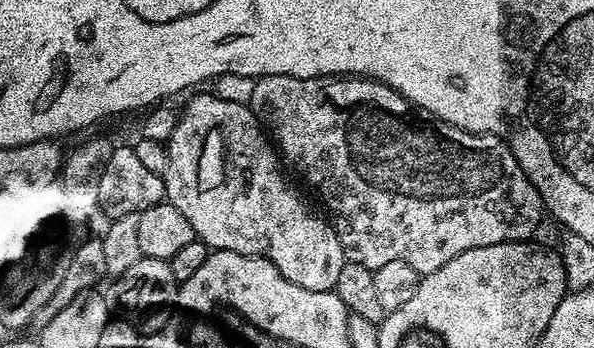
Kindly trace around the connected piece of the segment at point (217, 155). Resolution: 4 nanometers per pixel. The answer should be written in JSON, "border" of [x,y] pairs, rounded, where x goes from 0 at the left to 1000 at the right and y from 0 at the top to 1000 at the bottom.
{"border":[[[374,276],[323,279],[313,302],[305,302],[283,434],[288,474],[306,471],[306,529],[281,526],[279,575],[316,626],[332,687],[369,724],[441,736],[458,753],[485,810],[498,810],[498,822],[512,822],[512,833],[552,839],[562,830],[566,799],[572,799],[572,776],[584,750],[572,684],[566,684],[561,652],[544,624],[542,635],[481,520],[470,440],[419,296],[399,299]]]}

